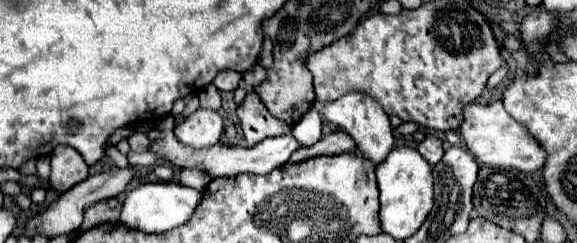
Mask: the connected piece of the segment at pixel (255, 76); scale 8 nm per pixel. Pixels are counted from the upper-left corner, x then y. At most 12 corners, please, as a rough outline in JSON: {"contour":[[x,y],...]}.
{"contour":[[257,64],[243,75],[246,84],[253,87],[266,79],[266,70]]}

